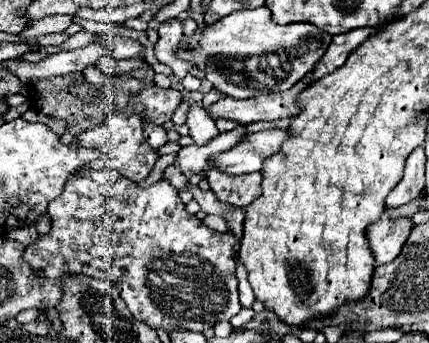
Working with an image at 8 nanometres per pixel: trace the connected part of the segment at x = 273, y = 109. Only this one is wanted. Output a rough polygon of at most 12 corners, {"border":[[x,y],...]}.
{"border":[[310,77],[284,93],[212,103],[210,119],[240,125],[274,121],[300,111],[296,99]]}

